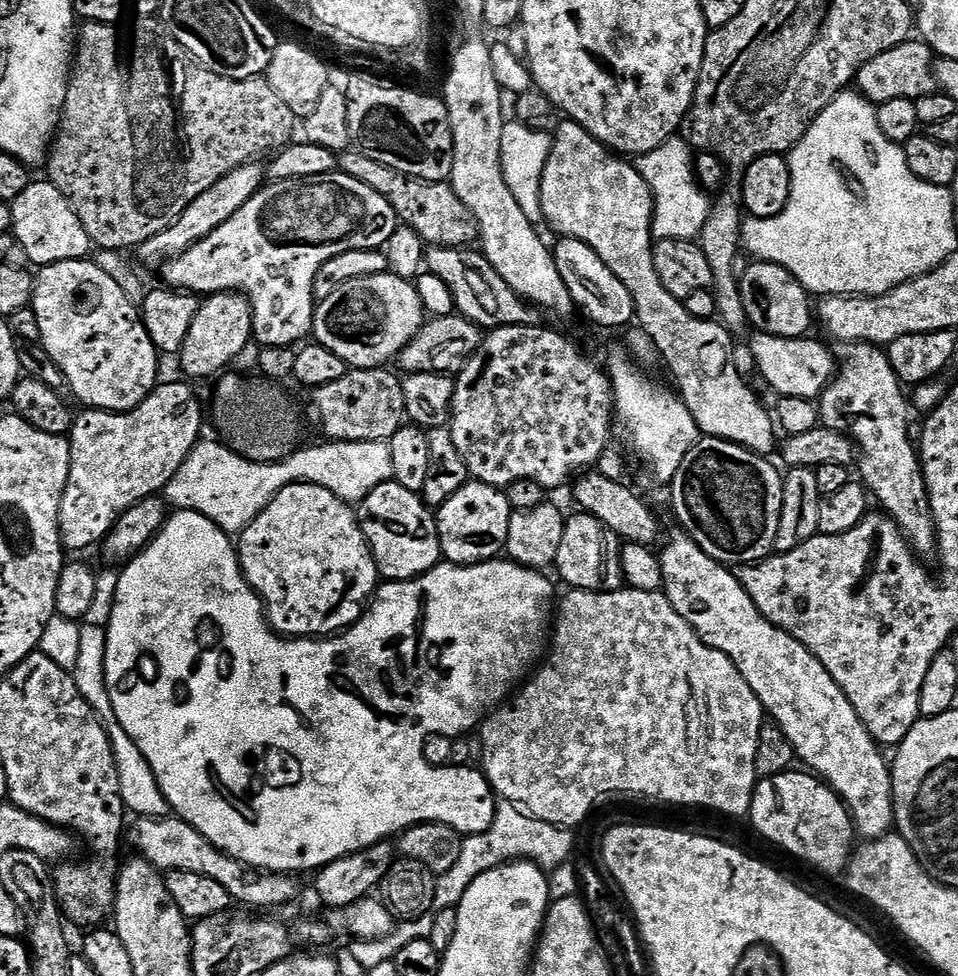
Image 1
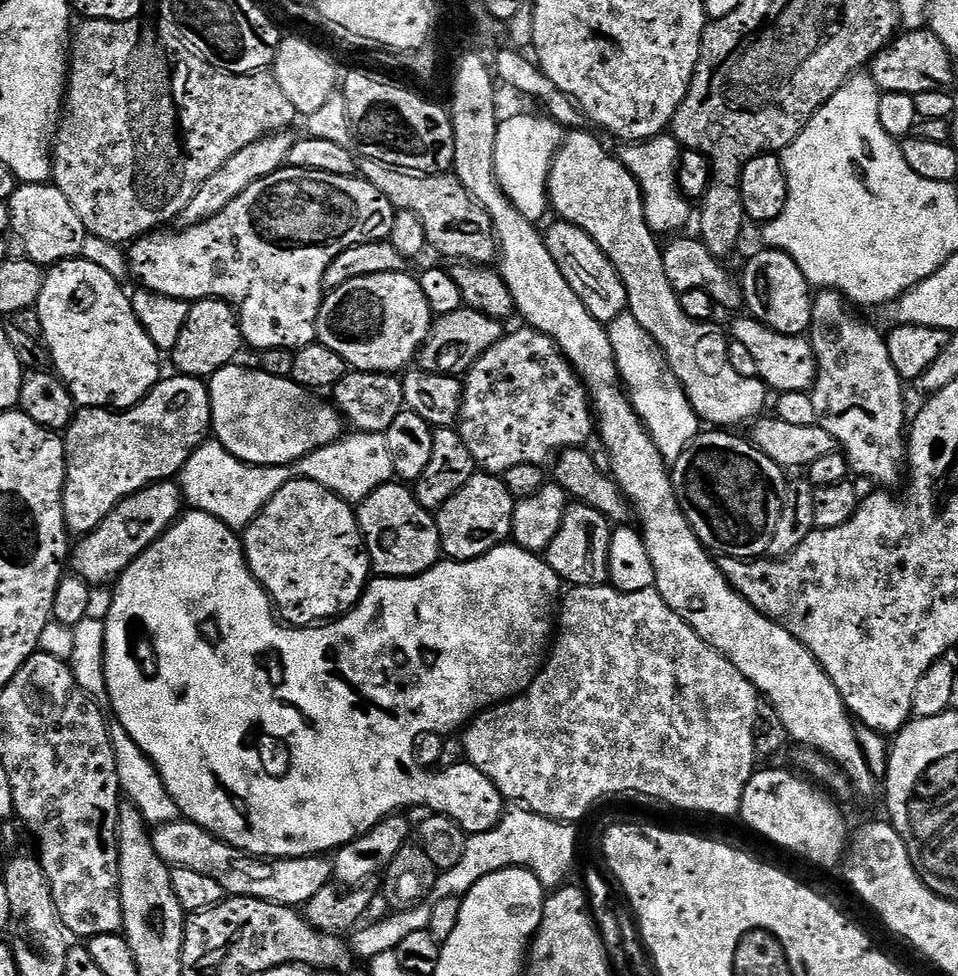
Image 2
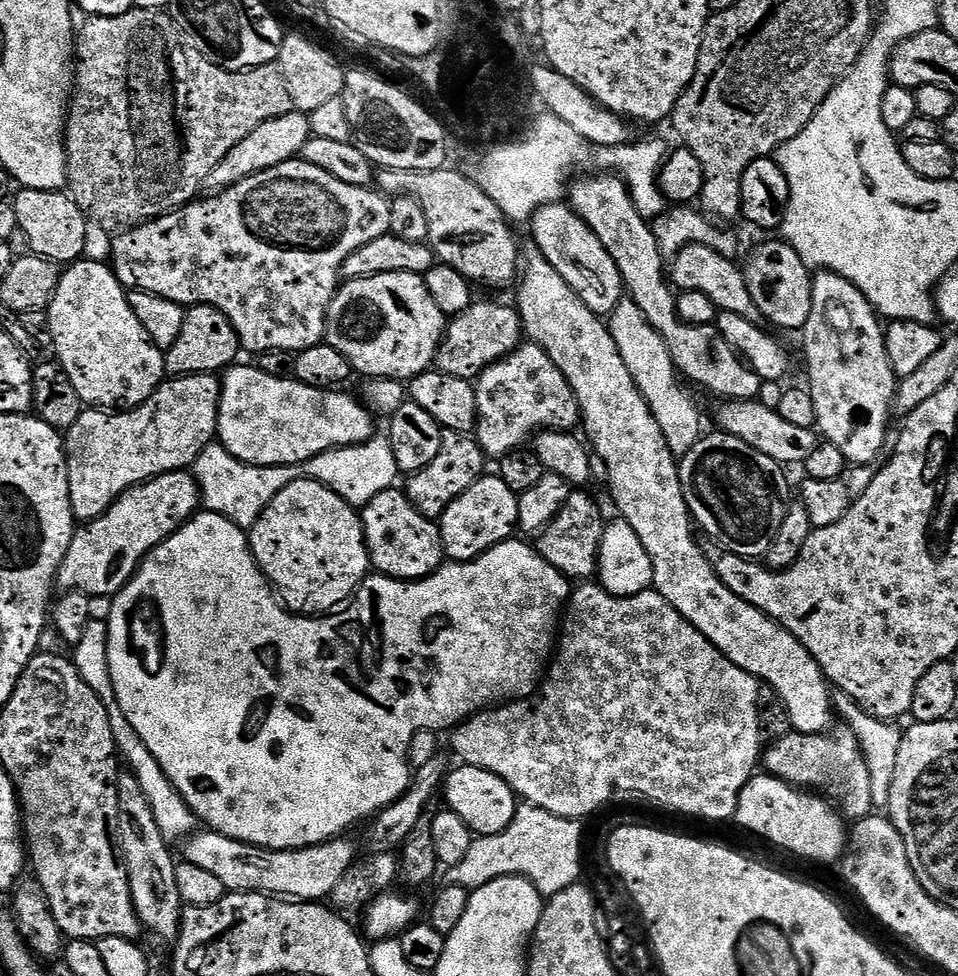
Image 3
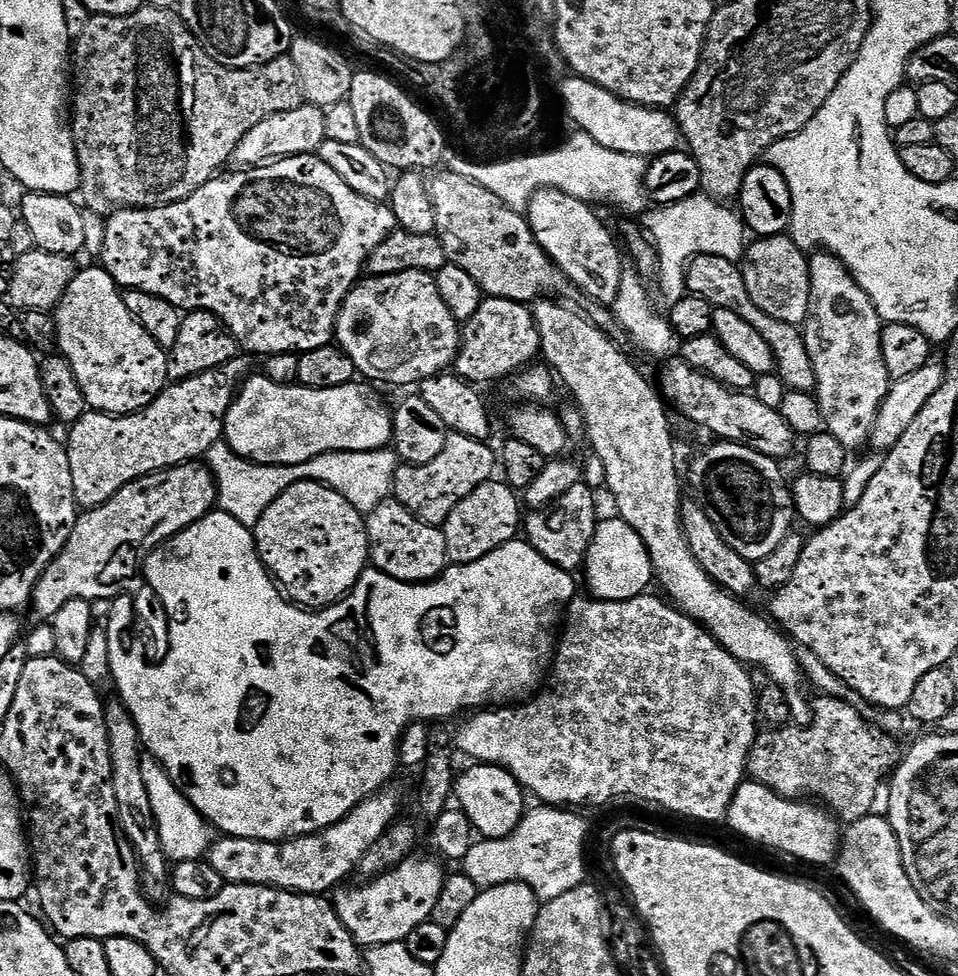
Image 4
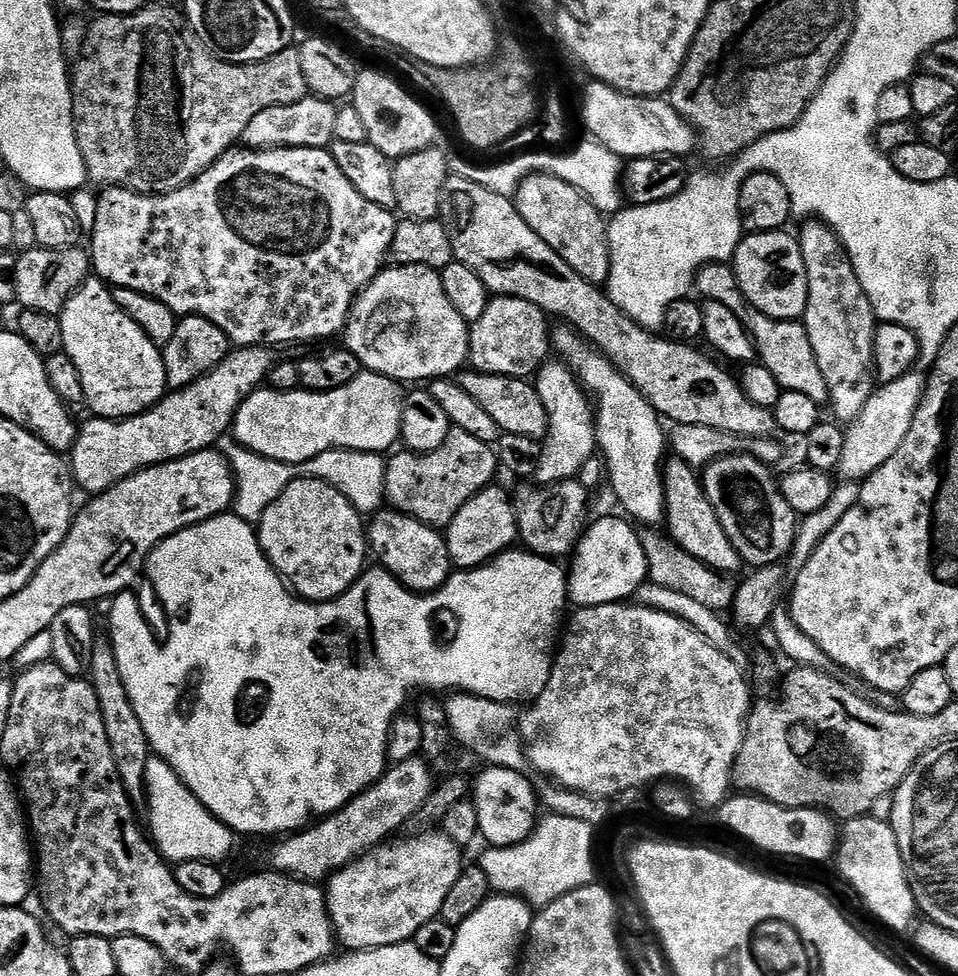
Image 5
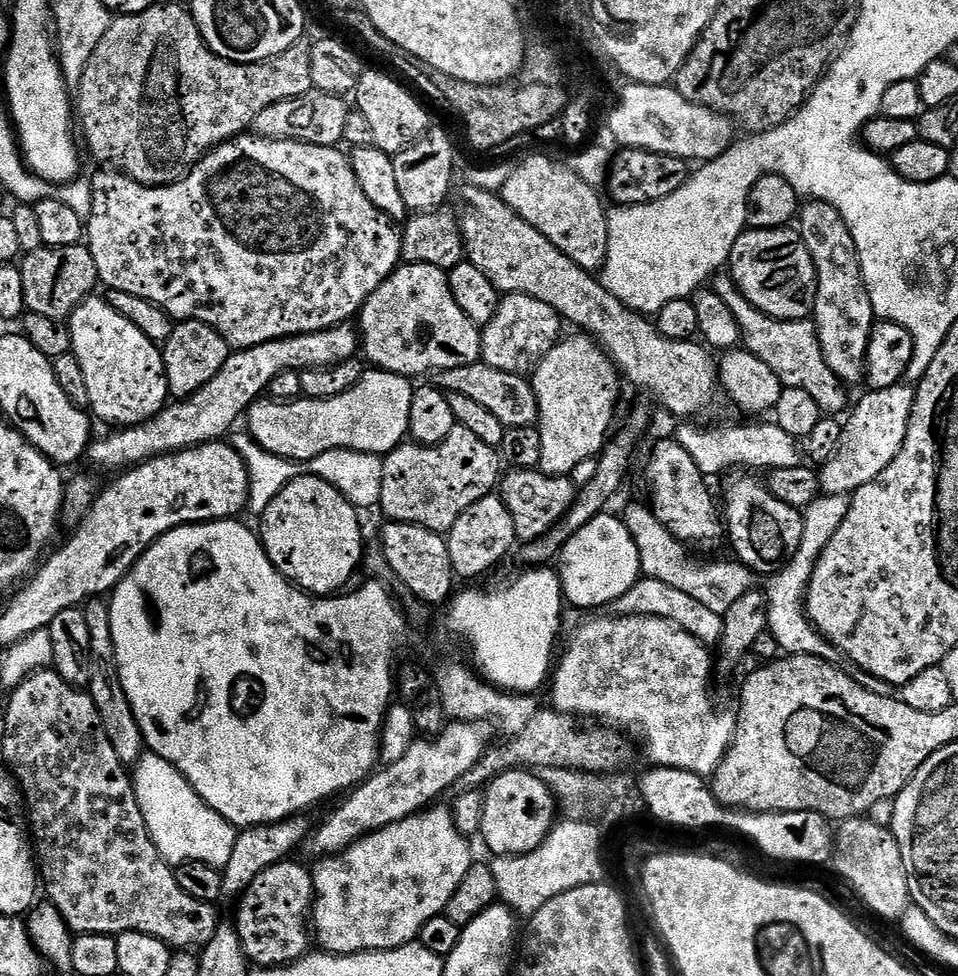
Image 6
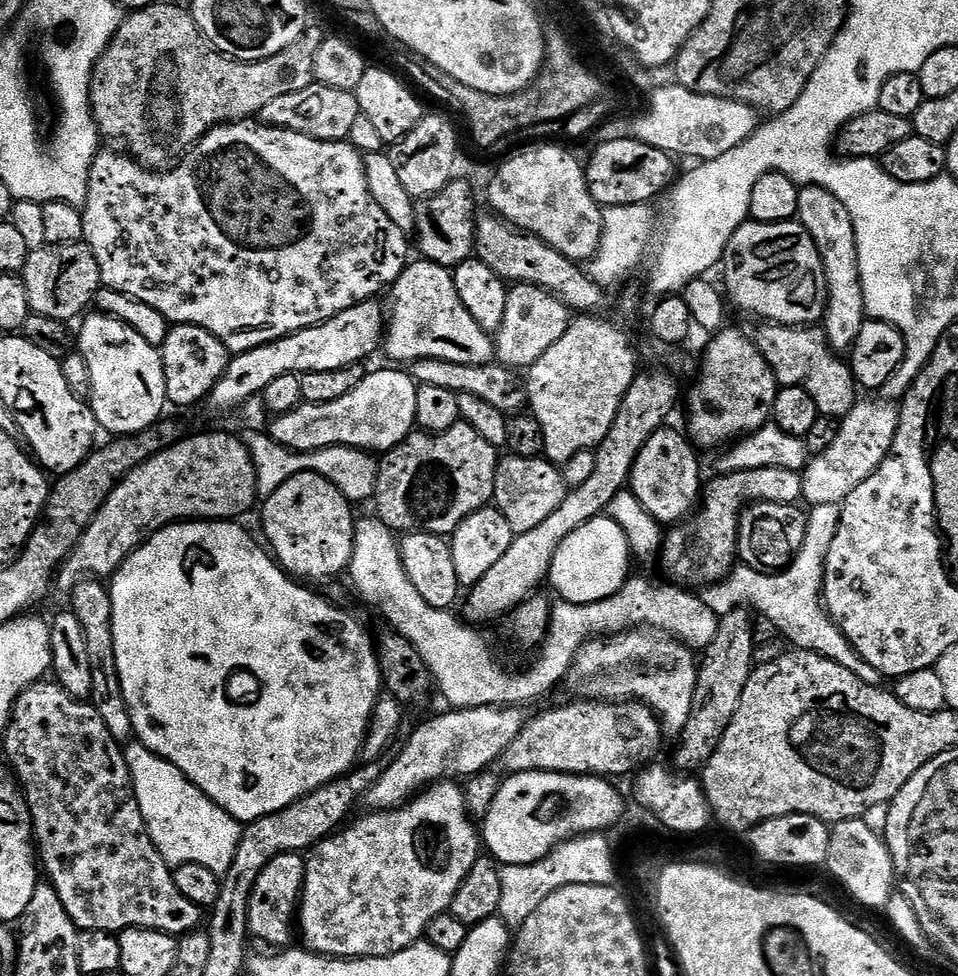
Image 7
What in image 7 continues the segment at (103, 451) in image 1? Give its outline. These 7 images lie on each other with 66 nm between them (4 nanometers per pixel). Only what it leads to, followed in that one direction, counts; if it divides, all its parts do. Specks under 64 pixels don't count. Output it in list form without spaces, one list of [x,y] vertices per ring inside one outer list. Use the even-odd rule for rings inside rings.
[[[375,299],[363,300],[342,314],[334,314],[318,326],[298,330],[286,338],[278,338],[254,350],[237,352],[229,359],[226,374],[218,378],[214,390],[206,404],[216,412],[232,412],[239,404],[247,402],[251,396],[259,397],[274,382],[283,376],[301,376],[318,370],[342,370],[351,364],[364,364],[367,356],[372,356],[381,347],[386,327],[386,312],[376,305]]]

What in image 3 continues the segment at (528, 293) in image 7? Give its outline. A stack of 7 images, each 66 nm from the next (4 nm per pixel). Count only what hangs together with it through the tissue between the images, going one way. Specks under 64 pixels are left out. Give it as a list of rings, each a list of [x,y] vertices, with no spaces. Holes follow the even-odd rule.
[[[473,302],[471,306],[462,314],[451,317],[447,321],[444,329],[444,340],[440,344],[440,349],[436,352],[435,371],[445,372],[454,378],[475,381],[484,369],[496,364],[502,358],[509,356],[515,348],[522,343],[522,325],[520,313],[515,307],[507,308],[504,304],[480,304]]]

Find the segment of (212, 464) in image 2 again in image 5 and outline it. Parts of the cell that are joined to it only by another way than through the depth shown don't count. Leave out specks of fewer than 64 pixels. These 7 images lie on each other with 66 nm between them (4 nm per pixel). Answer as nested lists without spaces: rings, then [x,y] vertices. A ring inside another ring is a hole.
[[[232,434],[220,439],[218,451],[228,459],[232,475],[236,478],[234,515],[253,526],[259,525],[262,514],[266,514],[270,502],[280,497],[282,490],[286,490],[286,486],[290,486],[290,482],[295,480],[326,481],[334,490],[338,490],[341,496],[345,496],[348,503],[353,504],[361,514],[375,514],[386,504],[384,487],[388,466],[385,457],[379,452],[352,452],[349,448],[341,448],[339,451],[318,454],[318,458],[310,462],[283,464],[254,454],[254,450],[239,444]]]

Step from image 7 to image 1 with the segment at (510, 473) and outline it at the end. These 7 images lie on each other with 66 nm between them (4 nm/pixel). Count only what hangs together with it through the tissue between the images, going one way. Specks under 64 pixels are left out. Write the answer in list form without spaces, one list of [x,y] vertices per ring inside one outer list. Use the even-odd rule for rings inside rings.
[[[579,510],[573,511],[573,516],[569,515],[565,519],[565,530],[562,535],[562,542],[559,543],[558,554],[554,563],[554,571],[568,583],[567,587],[572,590],[581,592],[619,592],[625,587],[624,571],[620,565],[620,550],[622,541],[620,537],[614,534],[614,530],[610,530],[610,526],[606,526],[606,522],[598,522],[598,518],[594,518],[588,512]]]

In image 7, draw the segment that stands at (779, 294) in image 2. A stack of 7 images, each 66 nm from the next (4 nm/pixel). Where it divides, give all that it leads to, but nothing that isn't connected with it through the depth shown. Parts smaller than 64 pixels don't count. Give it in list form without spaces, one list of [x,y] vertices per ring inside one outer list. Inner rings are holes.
[[[796,220],[773,224],[744,223],[726,246],[723,268],[725,284],[723,287],[726,289],[727,299],[731,303],[733,300],[742,311],[753,312],[754,315],[761,316],[761,321],[774,324],[812,326],[823,321],[826,296],[822,291],[824,279],[822,262],[810,234]]]

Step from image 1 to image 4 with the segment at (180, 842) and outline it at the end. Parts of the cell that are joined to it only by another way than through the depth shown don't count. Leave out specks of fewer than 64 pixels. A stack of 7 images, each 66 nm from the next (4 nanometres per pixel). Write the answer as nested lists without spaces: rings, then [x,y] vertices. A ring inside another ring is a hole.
[[[388,786],[366,798],[357,808],[350,810],[342,822],[326,830],[293,840],[251,840],[224,836],[208,849],[206,859],[229,884],[270,886],[305,892],[311,896],[328,894],[339,889],[347,881],[344,879],[357,871],[366,852],[397,822],[401,815],[399,812],[400,796],[392,786]]]

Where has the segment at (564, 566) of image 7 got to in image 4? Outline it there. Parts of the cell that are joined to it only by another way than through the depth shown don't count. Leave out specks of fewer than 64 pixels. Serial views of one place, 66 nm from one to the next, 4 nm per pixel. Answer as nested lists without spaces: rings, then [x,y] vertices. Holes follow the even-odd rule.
[[[619,518],[601,519],[597,523],[582,572],[588,575],[588,588],[592,591],[589,593],[598,600],[629,600],[645,595],[649,591],[648,583],[654,580],[652,559],[642,538]]]

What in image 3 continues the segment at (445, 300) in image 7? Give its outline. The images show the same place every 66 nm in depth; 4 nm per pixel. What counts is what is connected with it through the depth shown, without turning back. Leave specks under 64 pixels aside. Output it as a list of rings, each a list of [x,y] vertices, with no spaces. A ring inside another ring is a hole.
[[[395,272],[344,280],[328,307],[324,335],[338,354],[346,354],[353,373],[410,382],[435,365],[445,327],[446,317],[438,310],[438,302],[430,298],[423,276]]]

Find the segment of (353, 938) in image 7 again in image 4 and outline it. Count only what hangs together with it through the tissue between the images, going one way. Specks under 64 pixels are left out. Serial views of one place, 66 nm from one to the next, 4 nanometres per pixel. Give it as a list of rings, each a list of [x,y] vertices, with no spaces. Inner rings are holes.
[[[413,854],[396,868],[361,883],[361,888],[344,886],[335,893],[338,918],[342,918],[342,926],[350,930],[357,944],[368,950],[380,944],[398,944],[407,941],[410,930],[418,930],[418,926],[431,921],[434,902],[438,902],[446,879],[444,864],[436,860]]]

